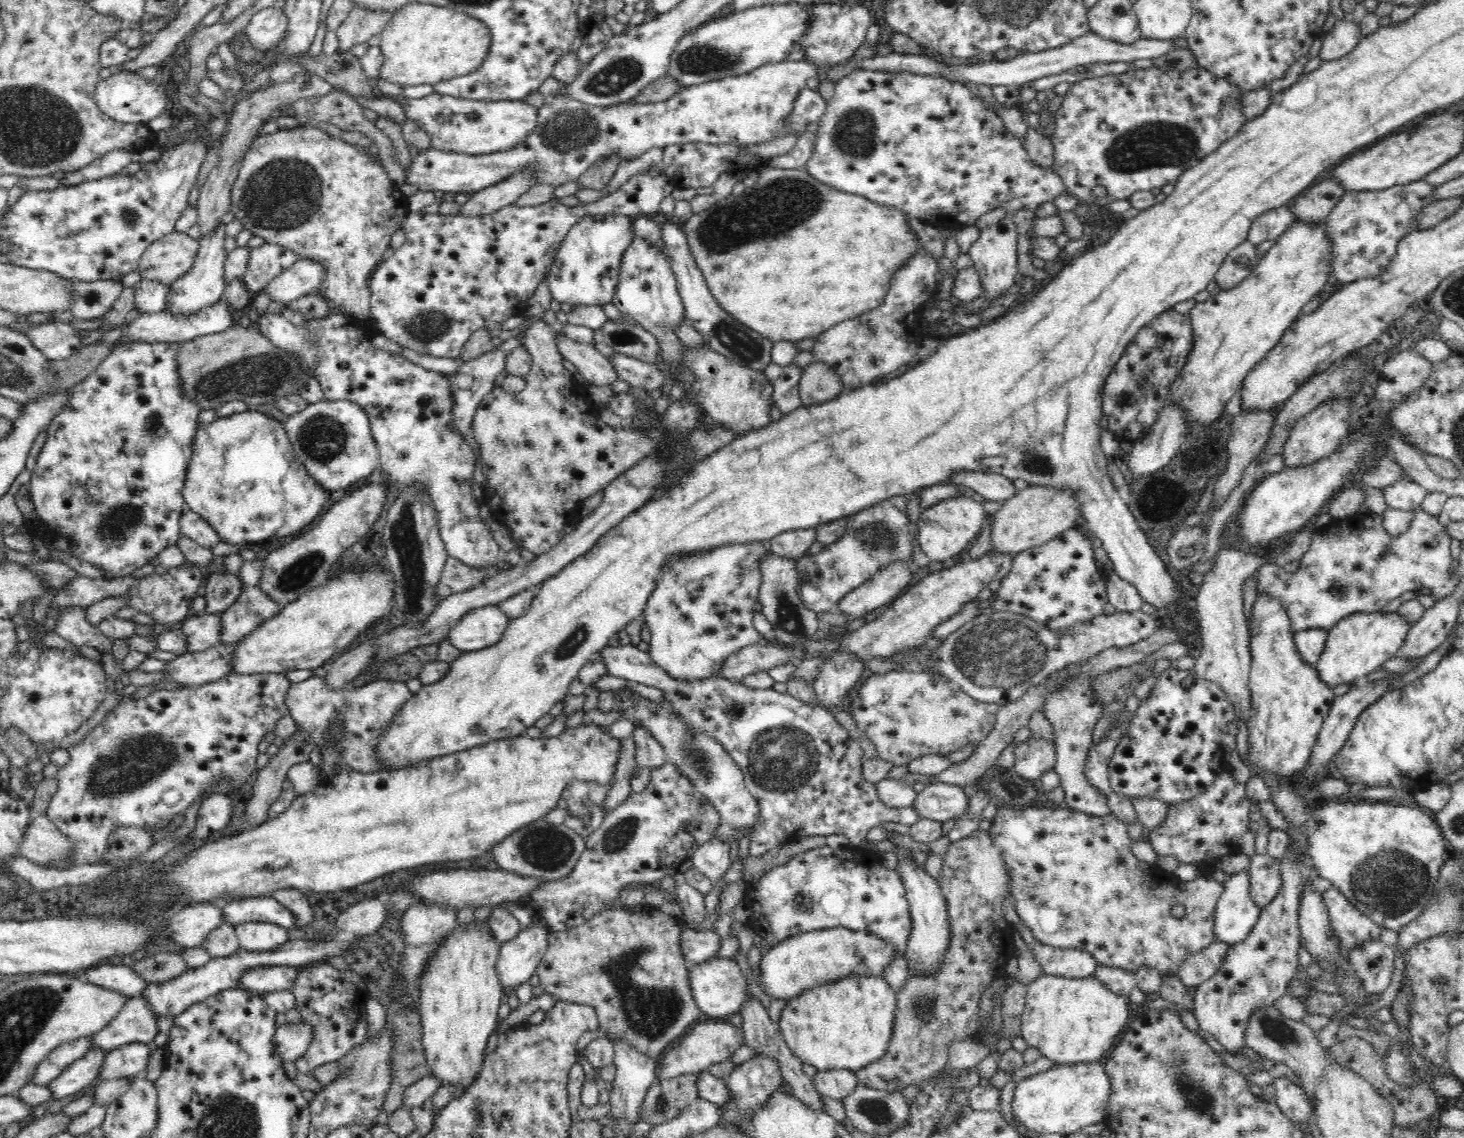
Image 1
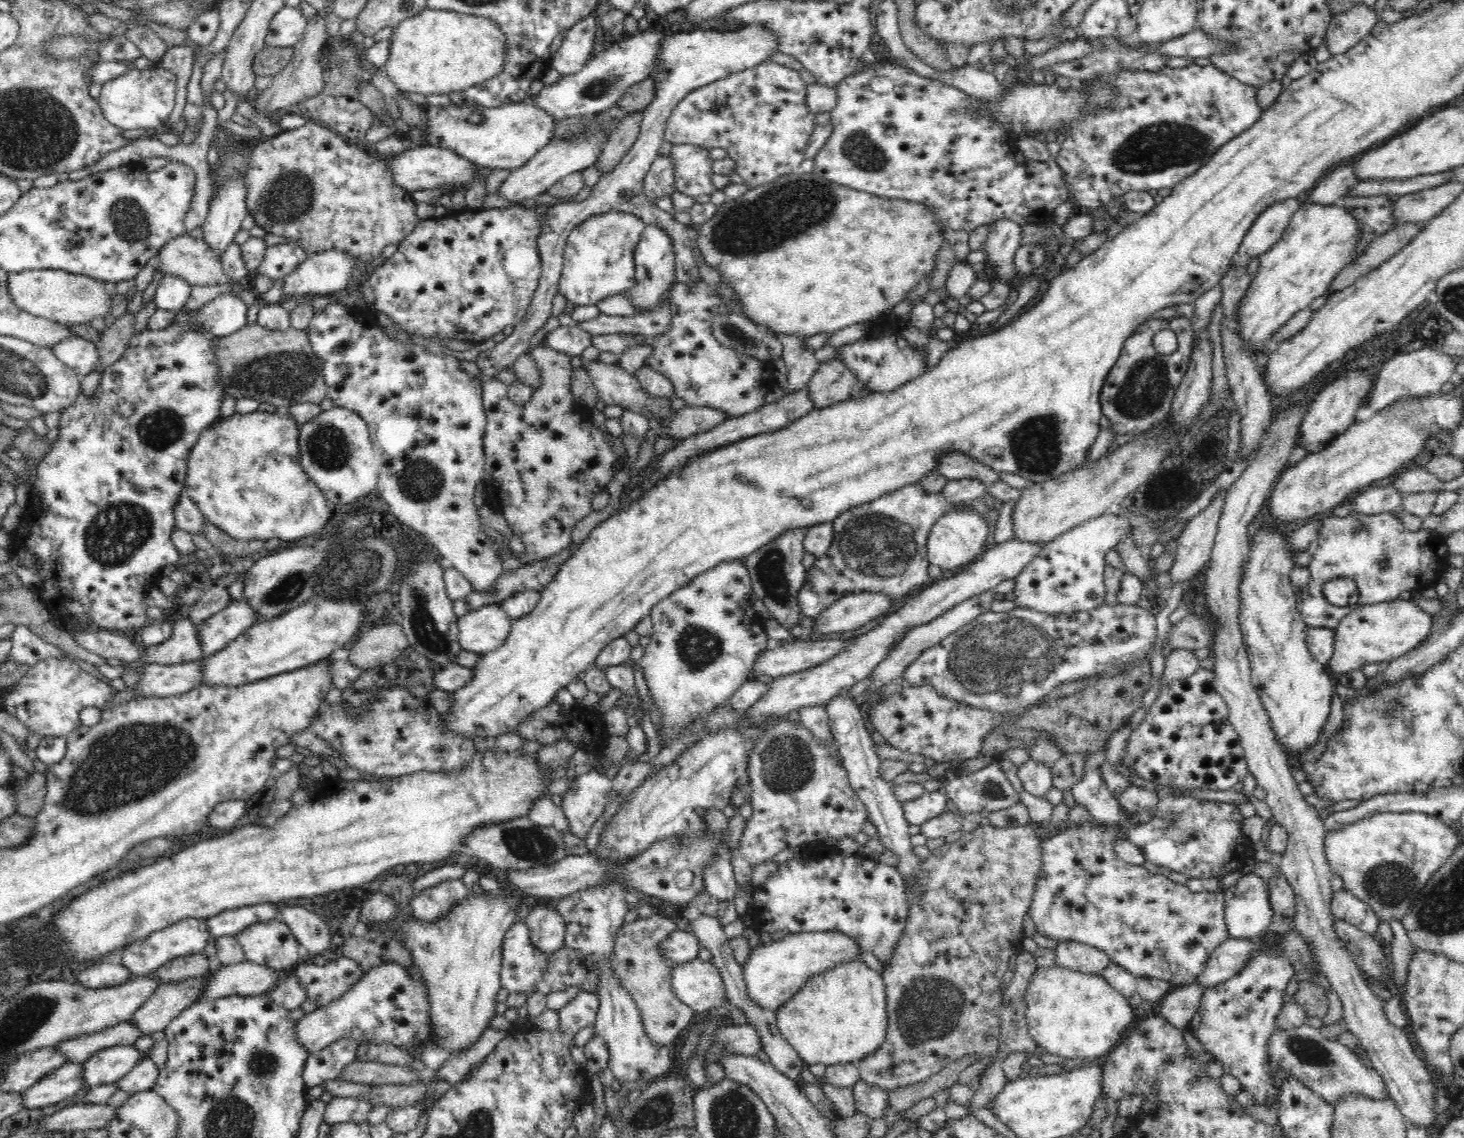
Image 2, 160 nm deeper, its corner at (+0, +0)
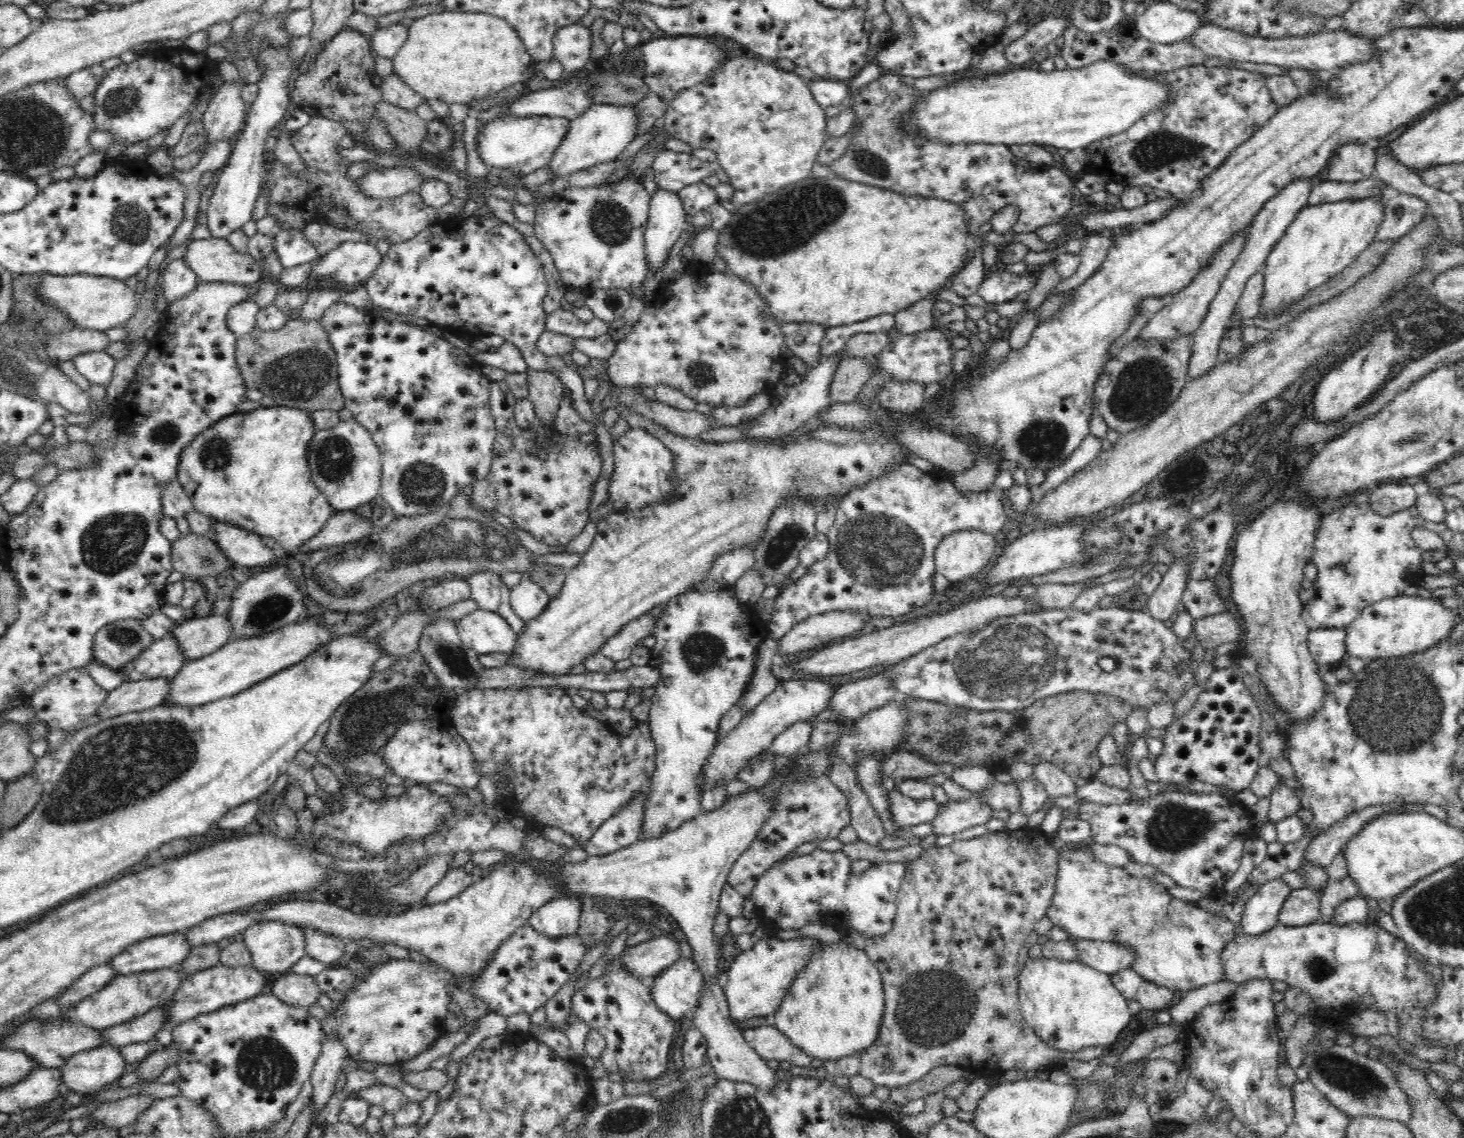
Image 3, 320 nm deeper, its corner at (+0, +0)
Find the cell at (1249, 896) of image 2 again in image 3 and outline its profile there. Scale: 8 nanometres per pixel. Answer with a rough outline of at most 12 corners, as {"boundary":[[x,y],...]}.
{"boundary":[[1282,878],[1262,884],[1245,904],[1243,932],[1272,930],[1292,890]]}

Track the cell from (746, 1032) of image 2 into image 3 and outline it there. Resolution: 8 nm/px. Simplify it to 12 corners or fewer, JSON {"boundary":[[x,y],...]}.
{"boundary":[[773,1024],[742,1029],[743,1038],[766,1061],[811,1068],[812,1057]]}

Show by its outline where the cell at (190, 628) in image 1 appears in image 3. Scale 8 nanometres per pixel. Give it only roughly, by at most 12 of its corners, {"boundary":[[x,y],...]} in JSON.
{"boundary":[[173,635],[125,664],[128,680],[174,678],[186,657]]}

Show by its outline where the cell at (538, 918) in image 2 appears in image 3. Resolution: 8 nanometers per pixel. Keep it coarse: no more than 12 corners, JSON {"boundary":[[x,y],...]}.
{"boundary":[[576,896],[556,897],[528,923],[542,935],[573,935],[582,904]]}

